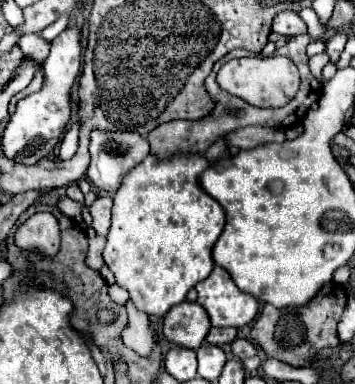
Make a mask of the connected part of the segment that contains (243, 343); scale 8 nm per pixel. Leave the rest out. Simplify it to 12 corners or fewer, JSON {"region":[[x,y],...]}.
{"region":[[236,338],[232,352],[240,360],[256,356],[248,340]]}

